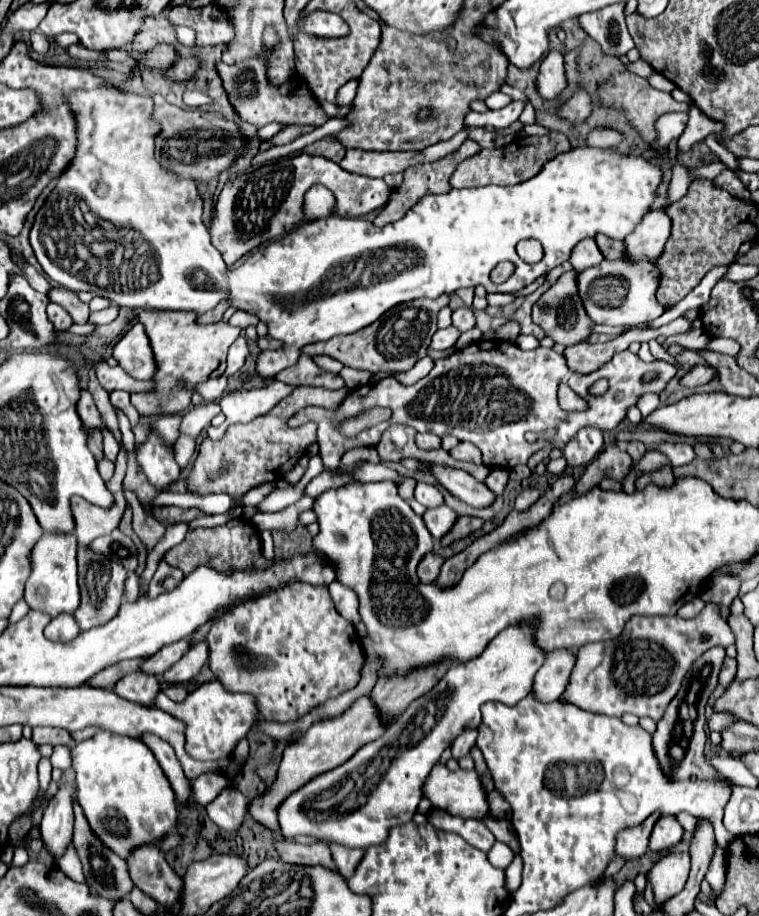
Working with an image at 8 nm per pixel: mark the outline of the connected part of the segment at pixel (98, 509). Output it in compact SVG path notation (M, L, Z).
M115 410L115 412L122 432L122 446L116 458L114 475L111 480L106 483L107 488L113 494L114 504L112 504L110 508L102 508L102 506L96 506L96 504L86 502L84 498L78 498L78 496L72 498L70 504L72 504L72 514L74 514L74 520L76 520L76 530L74 530L74 532L76 532L76 536L78 536L78 544L80 544L80 546L86 546L86 544L90 544L94 538L104 536L104 534L110 534L114 528L118 528L118 524L120 524L120 520L122 520L122 514L124 514L124 508L126 508L126 500L124 500L124 494L122 494L122 482L126 474L128 453L134 451L134 434L127 416L121 410Z

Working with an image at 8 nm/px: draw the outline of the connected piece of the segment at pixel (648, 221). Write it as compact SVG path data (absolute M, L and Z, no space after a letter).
M652 208L648 210L642 220L636 224L636 228L624 238L624 256L618 260L604 260L598 266L592 266L584 272L578 274L578 290L580 290L580 298L584 302L586 312L590 314L590 318L596 324L608 324L608 326L636 326L636 324L646 324L652 322L654 318L662 316L664 306L656 300L656 290L658 290L658 282L660 282L660 270L656 268L656 260L662 256L664 252L664 244L670 236L670 218L666 214L666 208Z

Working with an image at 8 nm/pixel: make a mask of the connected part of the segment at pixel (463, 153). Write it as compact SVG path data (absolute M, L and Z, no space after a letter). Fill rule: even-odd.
M464 140L462 146L460 146L456 152L452 152L452 154L448 154L448 156L436 160L436 162L430 162L430 164L418 164L418 166L408 168L408 170L404 172L404 182L402 182L402 186L396 188L396 190L392 190L390 202L388 202L388 204L382 208L382 212L376 216L374 224L376 224L376 226L392 224L392 222L400 220L400 218L402 218L414 204L418 204L426 194L444 194L444 192L448 192L448 190L450 190L448 180L450 180L450 174L454 172L454 168L456 168L464 158L472 156L472 154L478 152L478 150L480 150L480 146L478 146L476 142Z

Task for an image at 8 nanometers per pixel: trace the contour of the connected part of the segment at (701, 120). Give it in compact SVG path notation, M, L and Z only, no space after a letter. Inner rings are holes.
M696 106L688 108L688 122L686 128L678 140L678 150L680 152L688 152L692 148L692 144L700 142L702 138L706 138L712 132L720 132L723 128L720 122L714 122L710 118L706 118Z

